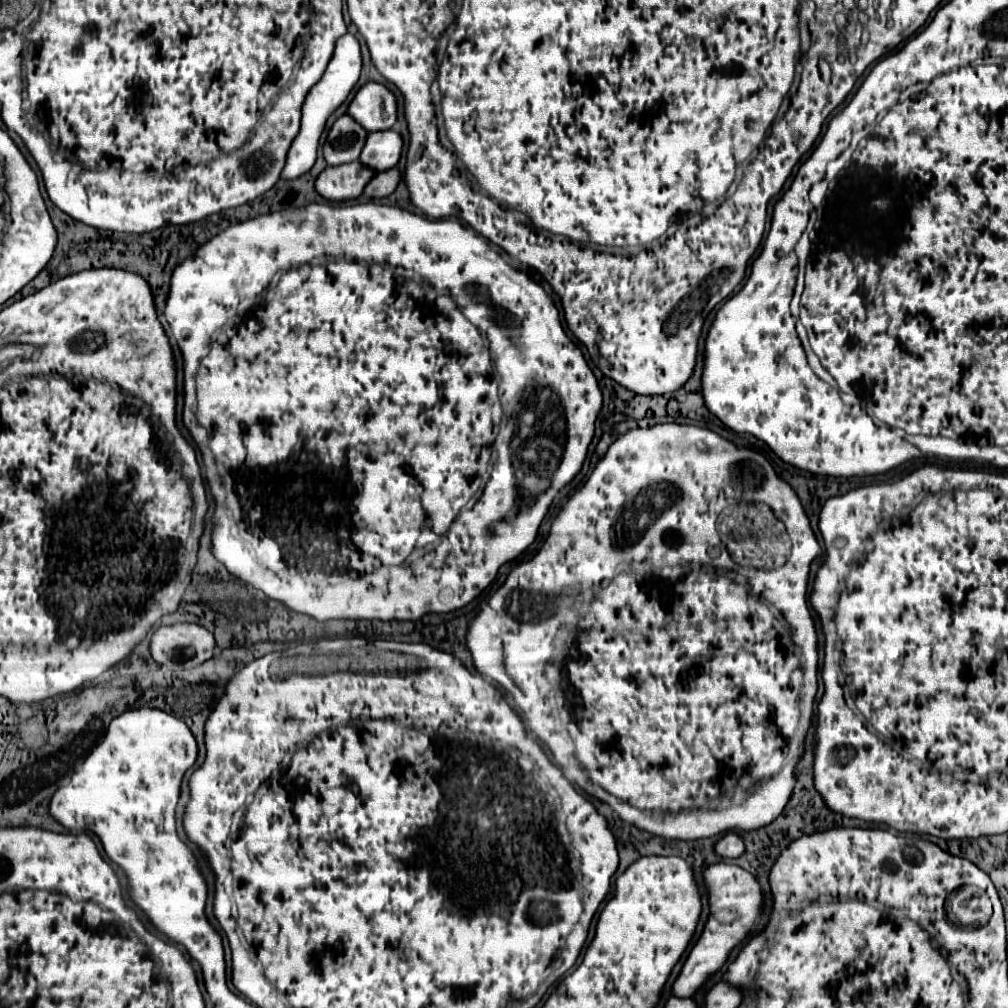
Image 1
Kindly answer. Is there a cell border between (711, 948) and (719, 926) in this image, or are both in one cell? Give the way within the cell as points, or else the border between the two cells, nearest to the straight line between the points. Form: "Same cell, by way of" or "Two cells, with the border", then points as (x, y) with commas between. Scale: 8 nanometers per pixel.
Same cell, by way of (722, 943)

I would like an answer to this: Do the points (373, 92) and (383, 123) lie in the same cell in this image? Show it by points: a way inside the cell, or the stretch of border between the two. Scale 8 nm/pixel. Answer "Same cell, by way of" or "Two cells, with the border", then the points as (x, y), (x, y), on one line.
Same cell, by way of (380, 124)

